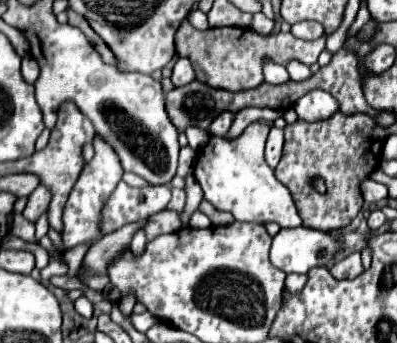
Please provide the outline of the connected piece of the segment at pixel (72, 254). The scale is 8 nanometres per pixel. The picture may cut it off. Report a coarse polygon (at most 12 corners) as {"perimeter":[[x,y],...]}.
{"perimeter":[[91,242],[77,244],[65,252],[69,278],[79,272]]}

